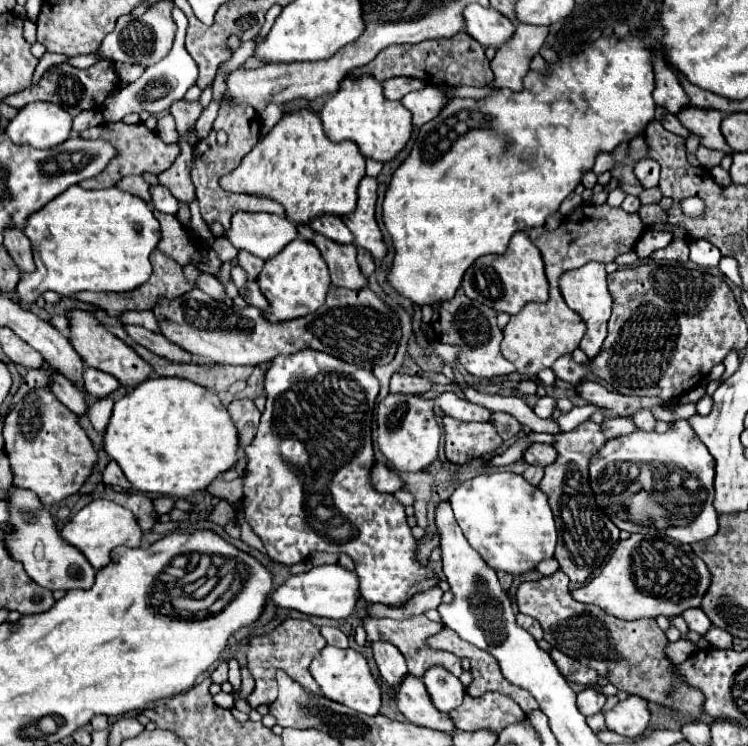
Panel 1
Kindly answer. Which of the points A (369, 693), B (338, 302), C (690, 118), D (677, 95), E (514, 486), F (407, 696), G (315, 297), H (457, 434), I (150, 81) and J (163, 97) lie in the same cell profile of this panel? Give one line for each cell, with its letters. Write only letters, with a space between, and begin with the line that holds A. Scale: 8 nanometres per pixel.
A
B
C
D
E
F
G
H
I J

